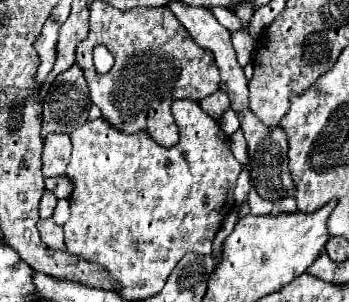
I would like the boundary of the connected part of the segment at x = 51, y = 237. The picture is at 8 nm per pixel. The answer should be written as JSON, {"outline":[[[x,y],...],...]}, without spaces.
{"outline":[[[51,218],[49,220],[39,220],[37,230],[41,234],[41,240],[53,248],[53,250],[65,250],[65,240],[63,240],[63,228],[57,226]]]}

